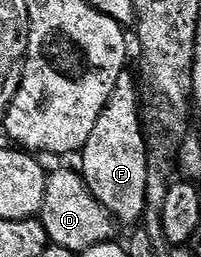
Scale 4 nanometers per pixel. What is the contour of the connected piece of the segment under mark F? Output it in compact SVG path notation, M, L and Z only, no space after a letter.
M126 73L115 81L115 89L111 89L111 97L107 97L107 105L103 113L99 113L99 121L95 121L95 129L91 129L91 137L87 137L85 146L79 152L81 179L87 189L91 189L95 201L110 211L121 225L140 224L144 220L151 154L150 148L145 148L141 99L137 96L137 83L131 75Z

